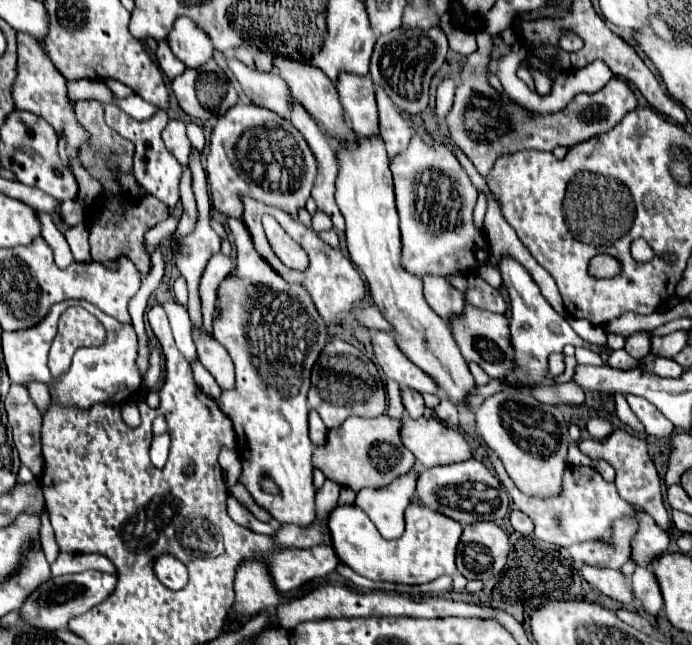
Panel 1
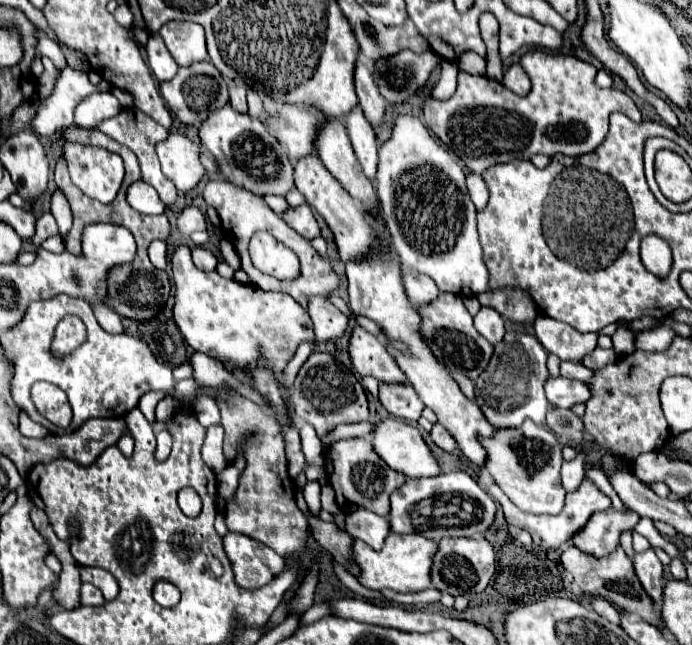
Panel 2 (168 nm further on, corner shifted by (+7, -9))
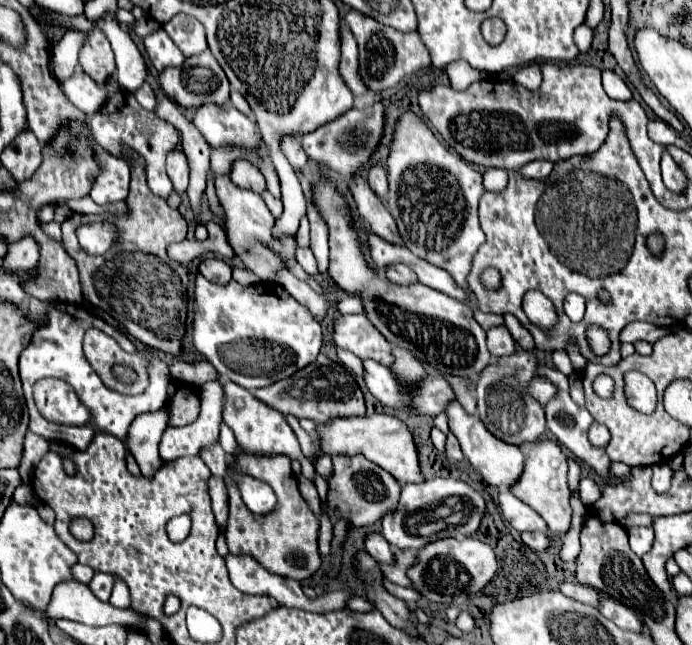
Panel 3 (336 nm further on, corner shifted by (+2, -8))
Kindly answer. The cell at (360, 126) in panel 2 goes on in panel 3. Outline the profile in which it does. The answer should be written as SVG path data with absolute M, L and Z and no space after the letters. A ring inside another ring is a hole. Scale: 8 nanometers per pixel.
M374 165L368 171L368 185L370 189L376 193L376 197L380 197L386 203L386 195L388 195L388 181L386 181L386 173L382 169L382 165Z

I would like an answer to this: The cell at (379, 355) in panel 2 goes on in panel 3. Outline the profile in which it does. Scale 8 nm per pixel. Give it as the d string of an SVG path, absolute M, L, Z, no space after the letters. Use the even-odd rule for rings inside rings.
M342 315L334 321L334 343L360 359L374 359L380 365L392 363L390 343L368 323L364 315Z

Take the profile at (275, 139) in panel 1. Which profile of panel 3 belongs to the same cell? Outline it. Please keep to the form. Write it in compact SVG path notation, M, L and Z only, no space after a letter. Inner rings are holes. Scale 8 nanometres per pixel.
M232 103L200 105L192 123L212 147L238 145L246 149L258 149L264 145L262 137L258 135L256 121L242 115Z

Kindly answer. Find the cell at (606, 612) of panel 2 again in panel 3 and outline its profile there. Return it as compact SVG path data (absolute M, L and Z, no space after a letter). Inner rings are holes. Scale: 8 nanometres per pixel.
M562 583L560 591L576 601L582 601L582 603L588 603L594 607L598 605L598 591L594 591L592 587L584 587L580 583Z

